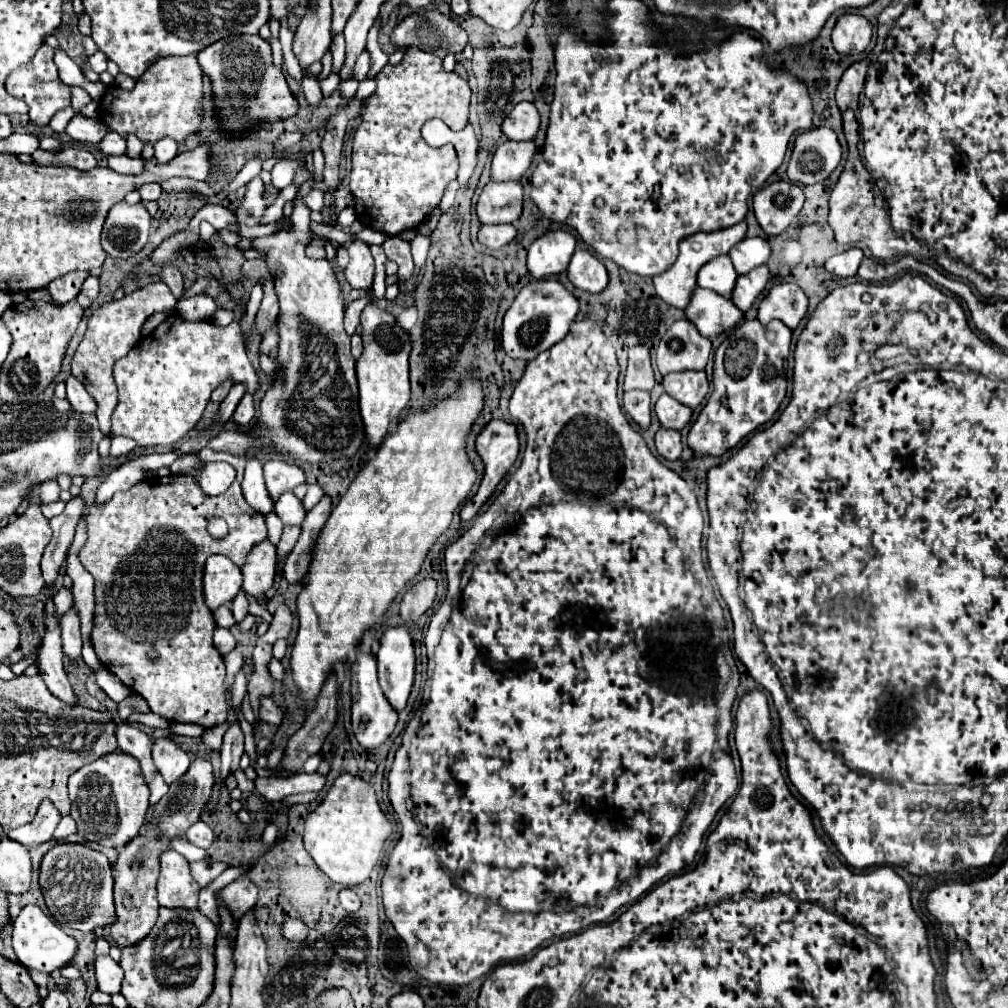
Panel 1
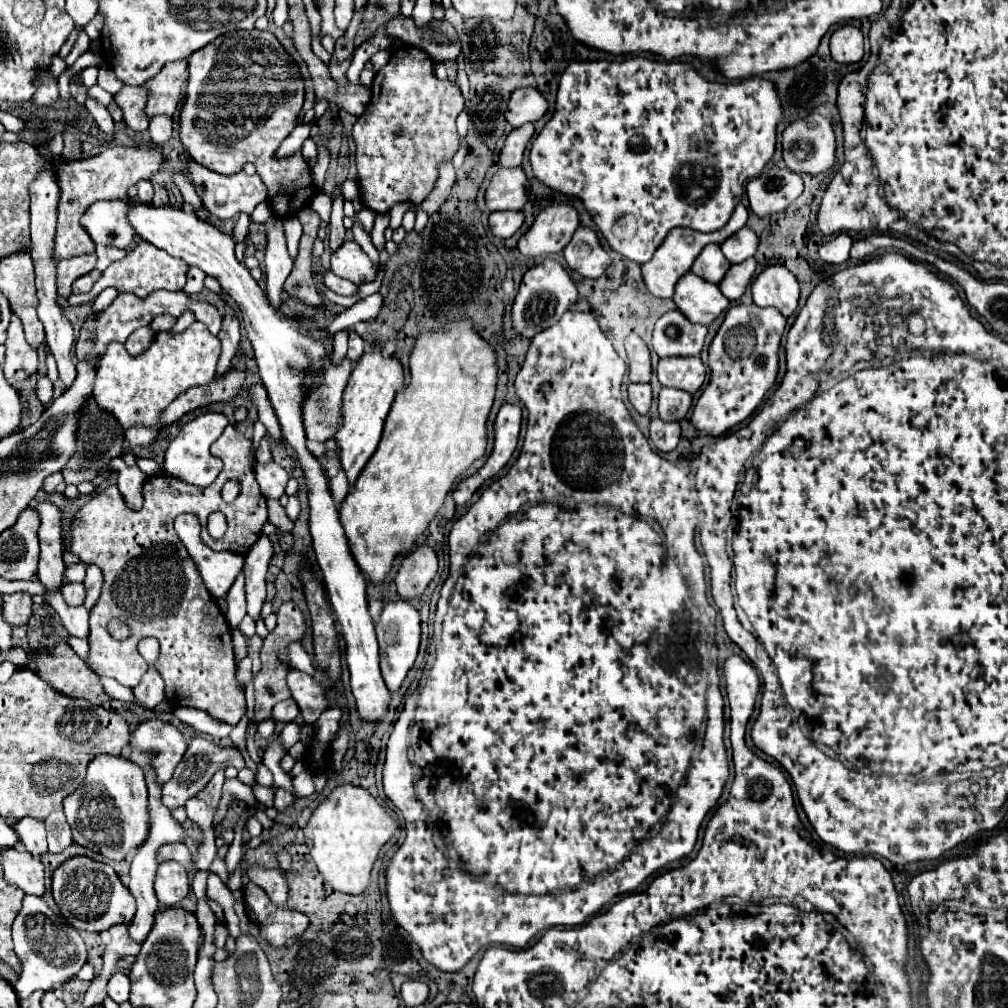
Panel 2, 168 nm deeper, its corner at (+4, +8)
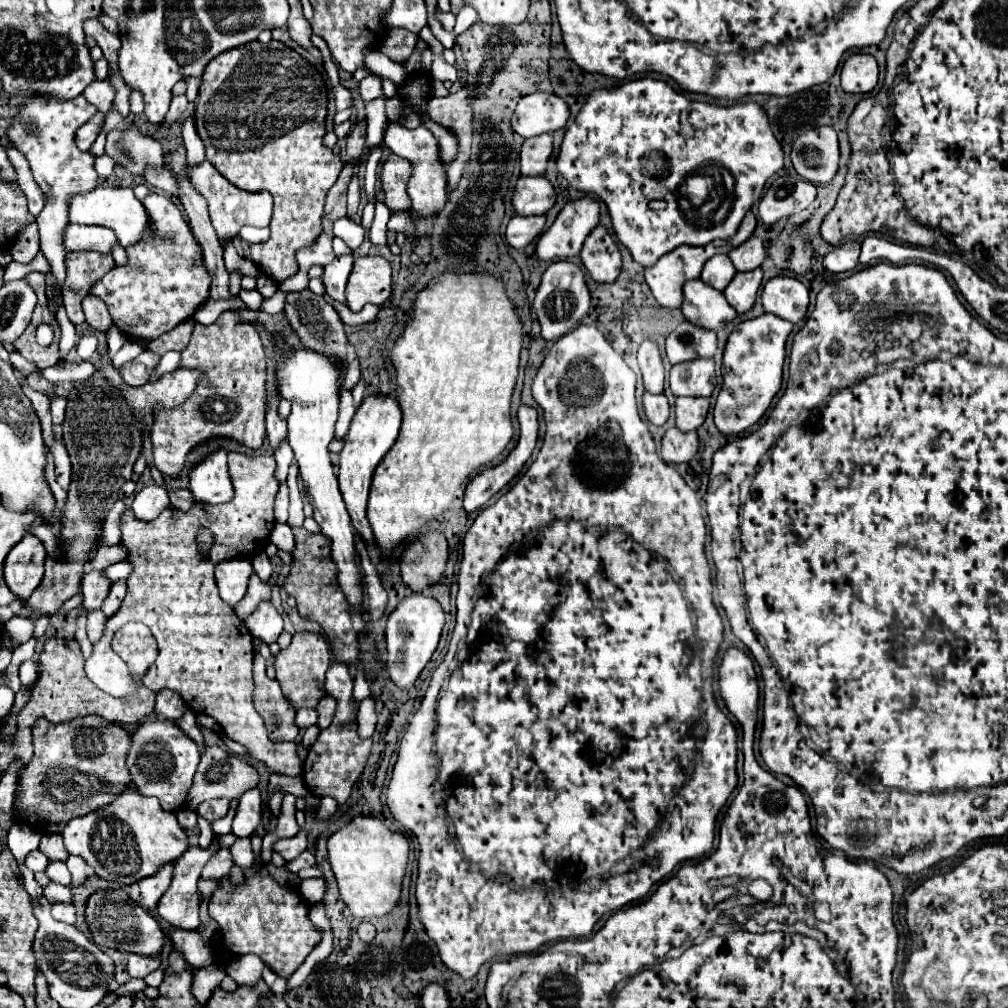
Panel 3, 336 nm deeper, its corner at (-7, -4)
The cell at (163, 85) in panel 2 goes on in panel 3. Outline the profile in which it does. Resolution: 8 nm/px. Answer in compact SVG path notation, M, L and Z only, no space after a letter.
M188 76L188 78L184 78L184 82L186 82L186 98L190 102L194 102L198 98L198 86L200 86L202 80L194 78L194 76Z

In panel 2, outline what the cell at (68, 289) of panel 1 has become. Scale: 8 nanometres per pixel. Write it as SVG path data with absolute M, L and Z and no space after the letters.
M81 254L77 258L67 258L65 262L57 264L57 288L61 298L71 296L71 284L83 276L89 274L97 264L97 254Z

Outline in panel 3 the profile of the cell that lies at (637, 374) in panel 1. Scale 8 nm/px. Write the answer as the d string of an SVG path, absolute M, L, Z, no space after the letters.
M646 340L638 350L638 364L644 378L644 388L650 394L660 394L664 390L664 366L660 358L658 344Z

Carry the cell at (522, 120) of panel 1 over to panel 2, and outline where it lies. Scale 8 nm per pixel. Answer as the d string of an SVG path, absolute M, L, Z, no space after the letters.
M525 86L525 88L517 88L511 94L505 110L505 118L513 128L519 128L527 122L537 122L539 118L543 118L547 108L549 104L537 88Z

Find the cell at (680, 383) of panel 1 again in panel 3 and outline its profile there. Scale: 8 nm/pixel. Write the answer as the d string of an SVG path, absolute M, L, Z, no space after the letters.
M698 358L692 362L674 364L670 370L670 388L674 396L708 398L716 386L714 360Z

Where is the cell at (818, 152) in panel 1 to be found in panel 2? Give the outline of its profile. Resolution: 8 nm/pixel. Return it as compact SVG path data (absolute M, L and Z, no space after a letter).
M809 114L803 120L791 122L783 130L783 160L793 172L819 174L833 166L835 162L835 134L831 122L821 114Z

